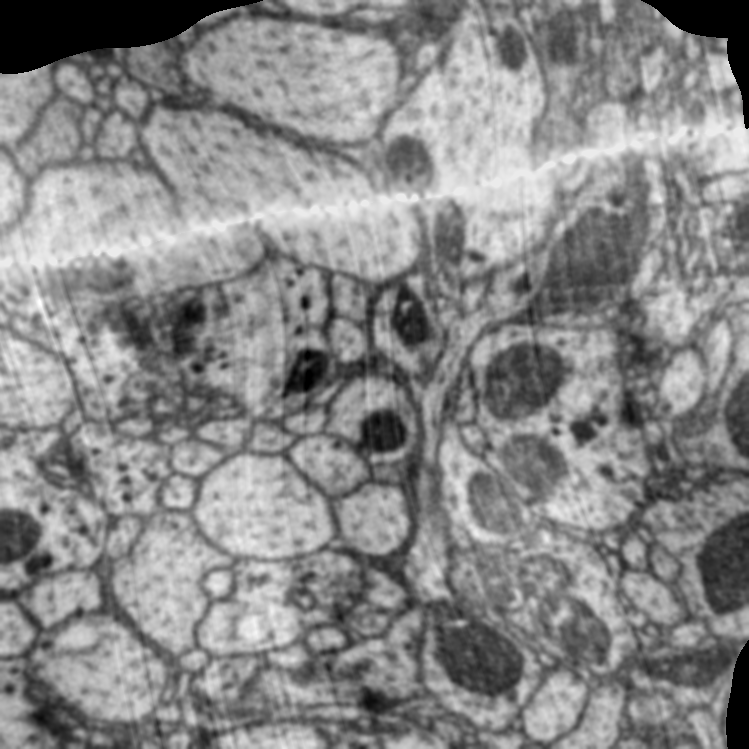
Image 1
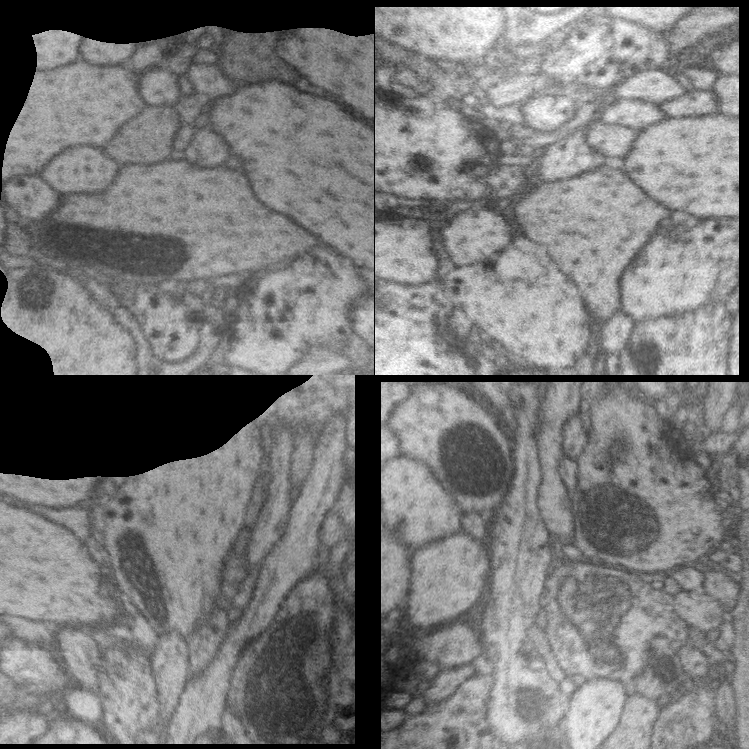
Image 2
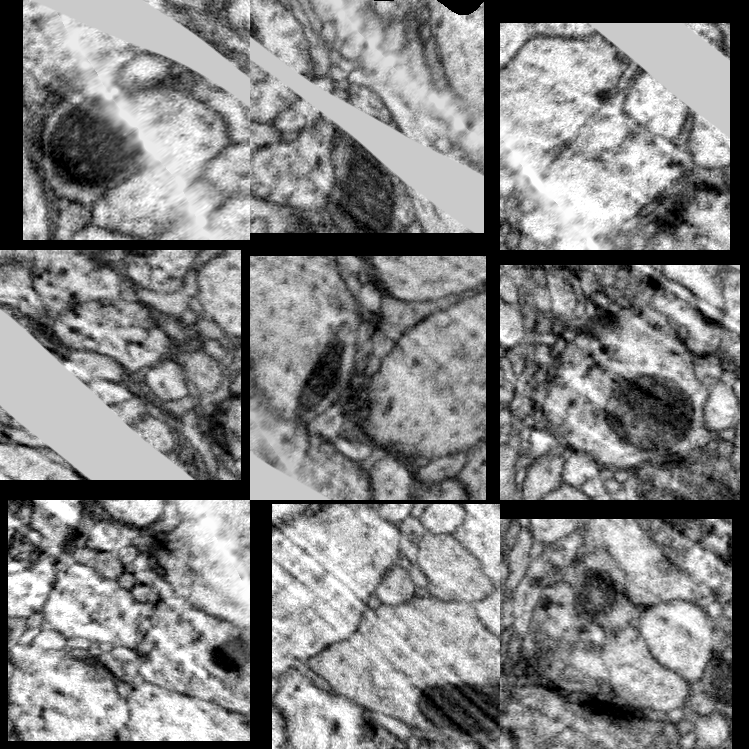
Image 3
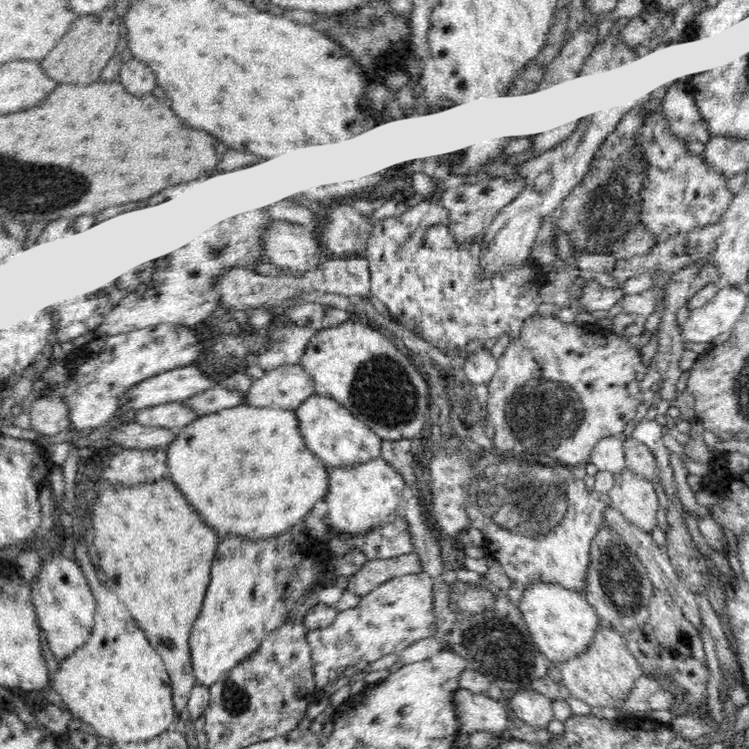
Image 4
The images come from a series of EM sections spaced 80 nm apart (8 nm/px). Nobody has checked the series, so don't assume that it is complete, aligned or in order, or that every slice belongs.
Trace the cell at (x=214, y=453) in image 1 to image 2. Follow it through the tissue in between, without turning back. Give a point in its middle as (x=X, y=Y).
(x=641, y=114)

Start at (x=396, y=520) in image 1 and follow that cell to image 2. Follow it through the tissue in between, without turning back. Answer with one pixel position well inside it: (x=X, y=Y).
(x=453, y=579)

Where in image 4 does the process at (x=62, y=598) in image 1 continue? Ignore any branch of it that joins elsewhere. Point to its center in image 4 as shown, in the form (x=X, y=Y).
(x=65, y=606)

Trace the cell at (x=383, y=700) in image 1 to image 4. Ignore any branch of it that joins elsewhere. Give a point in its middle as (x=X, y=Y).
(x=393, y=617)

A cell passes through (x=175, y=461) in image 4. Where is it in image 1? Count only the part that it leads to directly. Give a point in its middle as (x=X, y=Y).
(x=256, y=504)

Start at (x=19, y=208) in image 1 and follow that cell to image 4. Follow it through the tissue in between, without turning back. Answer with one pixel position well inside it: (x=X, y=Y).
(x=16, y=88)

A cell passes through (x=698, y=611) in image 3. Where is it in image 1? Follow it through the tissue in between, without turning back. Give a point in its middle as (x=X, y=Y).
(x=558, y=706)

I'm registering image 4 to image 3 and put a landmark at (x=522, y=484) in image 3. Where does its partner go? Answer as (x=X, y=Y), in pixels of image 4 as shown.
(x=669, y=473)

